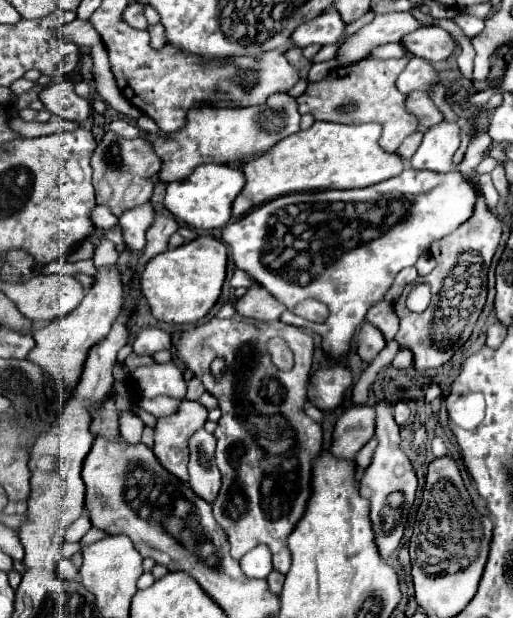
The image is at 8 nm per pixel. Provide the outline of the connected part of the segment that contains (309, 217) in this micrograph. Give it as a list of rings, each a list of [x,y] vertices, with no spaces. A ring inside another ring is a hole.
[[[405,168],[399,176],[387,180],[387,182],[379,182],[379,184],[373,184],[373,186],[367,186],[367,188],[359,188],[359,190],[321,190],[321,192],[299,192],[299,194],[287,194],[287,196],[279,196],[275,200],[269,200],[265,202],[263,206],[255,208],[253,212],[249,212],[247,216],[239,218],[237,222],[229,222],[225,228],[223,228],[223,242],[229,246],[231,250],[231,258],[235,262],[237,268],[245,270],[247,274],[251,274],[261,286],[265,286],[279,302],[283,302],[287,306],[287,310],[283,312],[281,316],[281,322],[287,322],[291,326],[299,326],[299,328],[309,328],[313,330],[315,334],[321,336],[321,350],[325,354],[327,360],[341,360],[349,354],[351,350],[351,338],[357,330],[357,326],[365,320],[365,312],[371,304],[383,300],[385,292],[389,290],[393,278],[397,276],[399,270],[407,268],[407,266],[415,266],[417,258],[421,254],[425,254],[429,250],[429,246],[435,242],[435,240],[441,240],[443,236],[451,234],[453,230],[457,230],[467,218],[471,218],[473,210],[475,210],[475,202],[479,200],[479,186],[475,186],[475,182],[467,180],[463,174],[459,174],[459,170],[451,170],[447,174],[435,174],[435,172],[429,172],[429,170],[415,170],[415,168]],[[305,298],[315,298],[323,304],[327,304],[329,308],[329,320],[325,320],[323,324],[313,324],[301,316],[297,316],[293,310],[295,306],[305,300]]]

